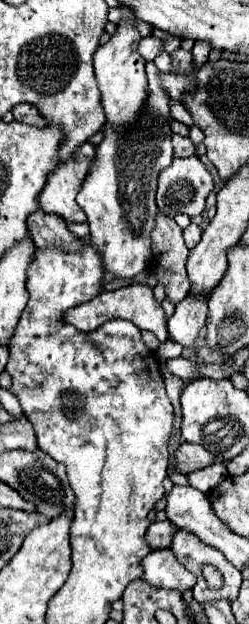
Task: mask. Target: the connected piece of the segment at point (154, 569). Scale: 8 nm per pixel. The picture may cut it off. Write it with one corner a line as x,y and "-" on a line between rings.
171,548
151,550
143,558
141,566
145,570
143,580
157,588
175,588
179,592
185,592
197,582
197,578
183,564
177,564

